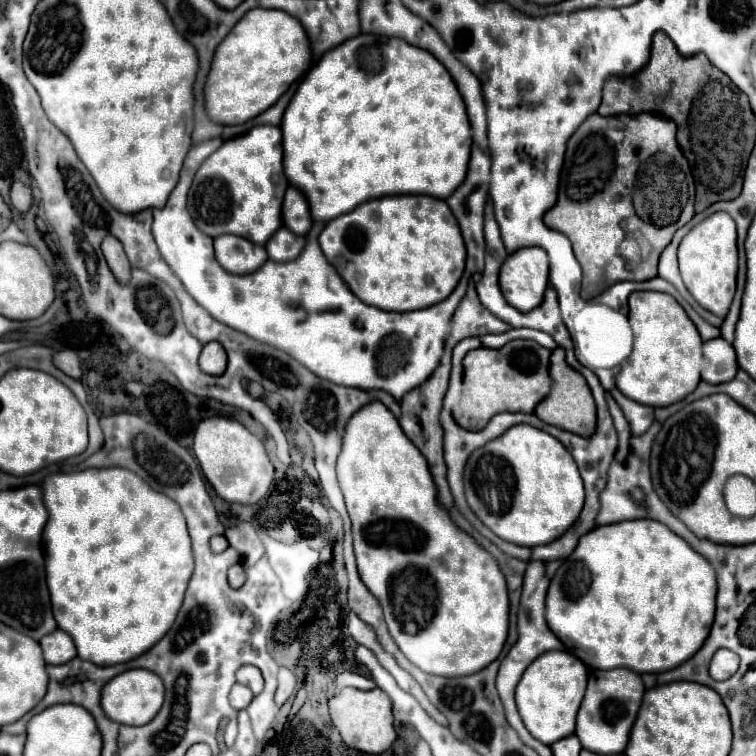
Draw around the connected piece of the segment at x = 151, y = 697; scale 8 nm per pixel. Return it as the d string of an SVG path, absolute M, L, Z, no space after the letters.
M127 670L119 676L115 676L101 692L101 706L105 710L105 714L119 722L119 724L129 724L129 726L145 726L151 718L155 718L155 714L161 710L165 700L165 686L163 680L149 672L149 670Z

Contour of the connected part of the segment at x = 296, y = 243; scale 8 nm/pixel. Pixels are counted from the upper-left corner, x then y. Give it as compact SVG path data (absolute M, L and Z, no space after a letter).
M281 226L271 236L271 240L265 244L265 250L267 250L269 258L275 262L289 262L301 254L303 246L305 246L305 236L291 234L291 230Z

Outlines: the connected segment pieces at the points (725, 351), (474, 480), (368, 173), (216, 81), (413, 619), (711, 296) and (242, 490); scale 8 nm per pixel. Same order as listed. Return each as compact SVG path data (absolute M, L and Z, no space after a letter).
M713 338L703 344L703 372L701 378L709 384L723 384L737 374L735 350L723 338Z
M517 424L509 428L503 436L491 440L483 448L475 450L475 454L471 454L465 466L465 496L479 520L485 526L489 526L499 538L529 548L549 544L557 540L561 534L565 534L567 528L577 520L585 500L583 480L579 476L571 452L557 438L529 424Z
M359 34L323 54L299 82L281 130L285 176L307 196L313 220L337 218L379 196L427 194L447 200L465 180L473 142L465 102L447 68L431 52L403 38L375 34Z
M253 8L219 44L205 82L205 108L213 122L243 124L271 108L311 68L307 32L283 10Z
M371 402L371 404L363 406L363 410L359 410L359 414L355 414L349 420L347 430L343 434L343 450L337 460L337 478L339 478L341 490L343 490L345 502L349 504L349 516L353 522L353 548L355 548L355 556L357 556L359 576L361 576L363 584L369 588L369 592L379 600L379 604L383 608L385 622L389 626L389 634L393 636L399 650L423 672L435 674L435 676L445 676L445 678L475 674L475 672L483 670L485 666L489 666L493 660L497 660L503 646L505 646L507 630L509 630L509 596L507 596L507 582L503 578L503 572L499 570L497 560L485 548L481 548L465 530L459 530L459 526L455 526L455 522L451 522L451 516L447 514L447 510L443 510L443 506L439 506L439 498L435 494L435 482L431 478L425 456L419 454L419 450L415 450L413 442L403 434L397 418L381 402Z
M715 212L703 222L699 222L679 246L679 270L687 290L693 298L707 310L725 318L733 296L737 280L737 230L735 220L727 212Z
M223 416L201 420L195 430L193 450L205 478L223 500L255 504L269 492L273 482L273 464L267 458L263 442L255 434L251 434L241 422Z

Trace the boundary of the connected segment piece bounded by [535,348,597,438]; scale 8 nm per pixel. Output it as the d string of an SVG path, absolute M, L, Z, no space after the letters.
M555 348L553 354L551 354L551 370L549 370L551 378L553 378L553 390L551 394L535 408L535 414L551 424L551 426L557 426L561 430L567 430L567 432L573 432L573 434L579 434L579 436L585 436L589 438L595 428L597 428L597 408L595 408L595 400L591 396L591 390L585 382L585 378L573 370L567 362L565 362L565 350L563 348Z

